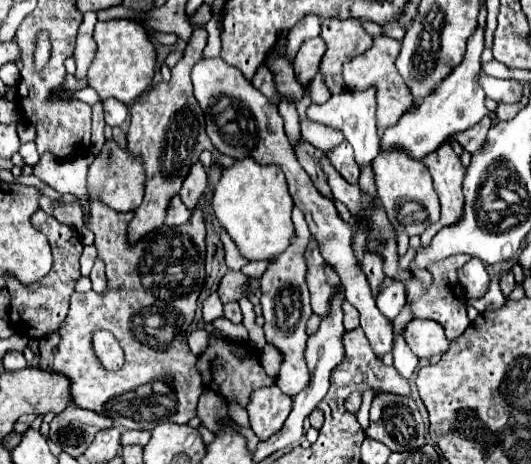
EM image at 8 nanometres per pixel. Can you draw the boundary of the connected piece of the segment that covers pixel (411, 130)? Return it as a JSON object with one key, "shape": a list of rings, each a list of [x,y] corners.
{"shape":[[[476,27],[474,33],[468,39],[468,47],[464,53],[464,59],[458,67],[452,69],[452,73],[442,79],[440,83],[436,83],[436,87],[418,103],[414,105],[396,127],[390,127],[388,131],[384,131],[384,137],[380,141],[380,149],[402,149],[406,151],[412,159],[422,159],[424,155],[432,153],[436,147],[440,147],[448,135],[456,133],[456,131],[464,131],[472,125],[476,125],[484,115],[488,115],[490,111],[486,109],[484,101],[486,101],[486,93],[480,87],[480,55],[484,51],[484,27]]]}

